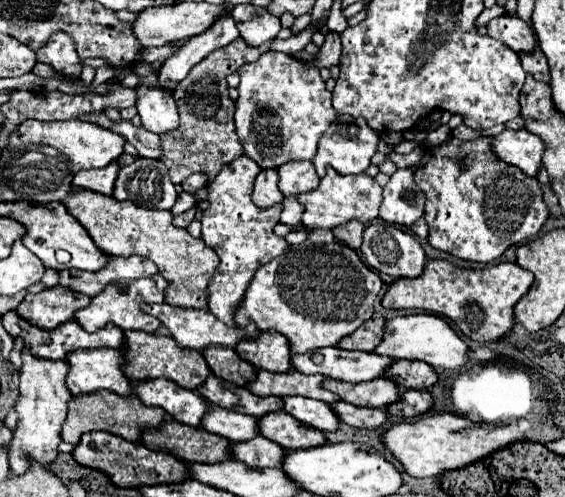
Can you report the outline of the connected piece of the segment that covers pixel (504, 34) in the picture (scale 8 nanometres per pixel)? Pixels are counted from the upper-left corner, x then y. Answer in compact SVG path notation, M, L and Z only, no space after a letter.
M497 16L491 22L487 22L487 34L495 40L505 42L515 52L521 50L533 50L535 46L535 34L533 30L517 16Z

